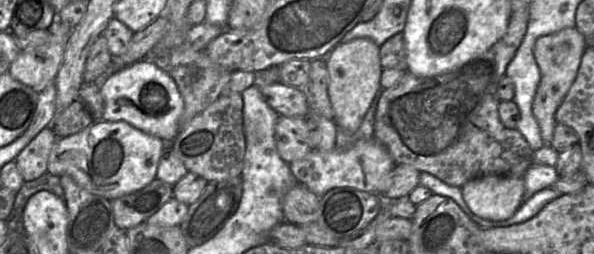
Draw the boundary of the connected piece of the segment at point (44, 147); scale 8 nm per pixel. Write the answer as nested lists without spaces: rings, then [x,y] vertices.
[[[52,126],[44,128],[16,157],[16,164],[26,182],[48,172],[48,159],[58,137]]]

